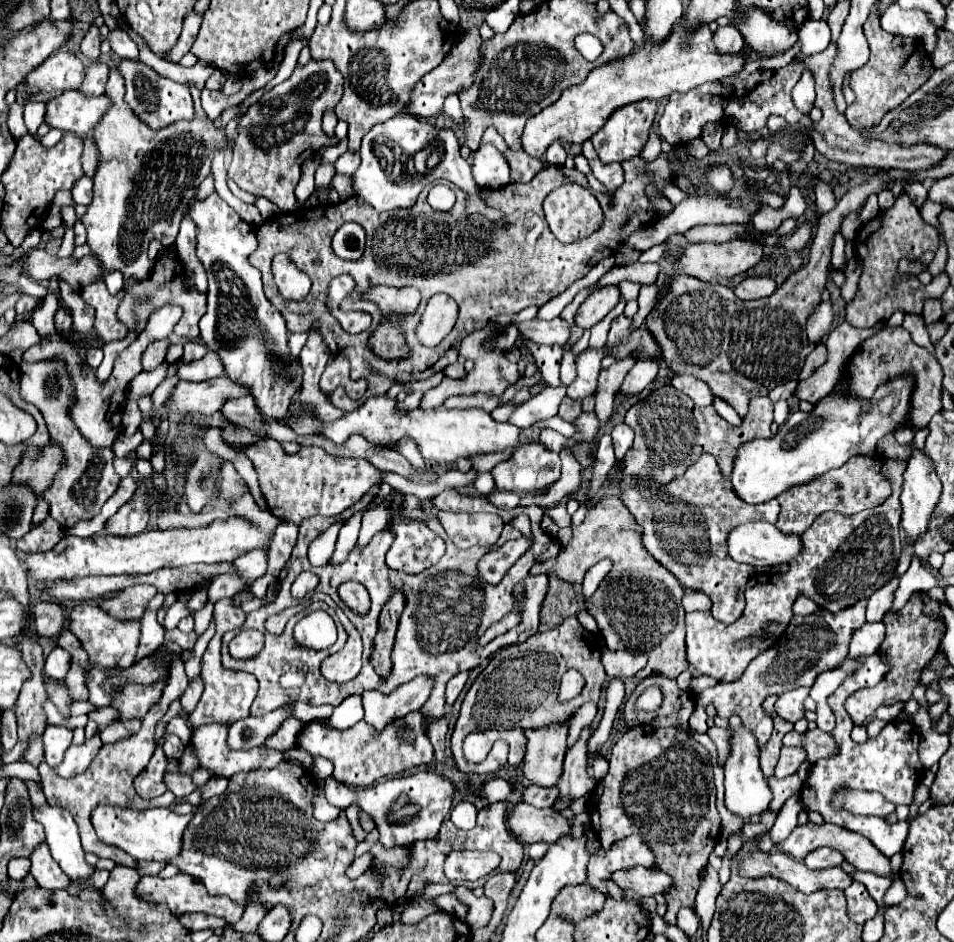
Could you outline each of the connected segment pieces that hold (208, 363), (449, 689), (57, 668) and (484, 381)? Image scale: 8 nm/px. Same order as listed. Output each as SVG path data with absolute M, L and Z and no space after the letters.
M208 350L208 354L200 360L192 360L186 362L178 368L176 376L180 376L180 380L210 380L216 376L222 376L224 368L222 368L222 360L218 360L218 354L214 350Z
M462 672L462 674L456 674L454 678L450 678L450 682L446 684L446 710L448 712L452 710L452 704L458 698L458 694L462 692L466 680L468 680L468 672Z
M56 646L46 658L46 672L48 672L48 676L52 676L56 680L62 680L66 676L66 672L70 670L70 662L72 662L70 654L64 648Z
M474 332L474 334L466 336L466 338L462 340L462 344L458 347L459 355L466 357L466 359L471 359L474 362L474 369L464 377L464 380L444 378L438 386L434 386L434 388L440 388L440 386L442 386L442 392L444 392L444 396L436 396L436 400L440 400L438 404L430 402L430 398L428 398L428 390L426 390L426 392L424 392L424 398L422 398L422 402L420 402L420 408L426 410L426 408L440 406L442 400L446 400L446 398L450 398L450 396L454 396L454 394L476 394L476 392L486 392L486 394L496 394L496 396L498 396L498 394L502 394L508 386L512 386L512 384L520 378L518 364L508 362L508 360L502 356L500 350L488 351L485 348L482 348L480 342L484 340L484 336L486 336L486 334Z

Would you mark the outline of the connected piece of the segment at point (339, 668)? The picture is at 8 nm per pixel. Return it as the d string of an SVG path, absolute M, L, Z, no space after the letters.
M336 606L336 614L338 614L344 630L348 632L348 642L344 644L342 650L328 656L322 662L320 670L322 670L322 676L332 682L348 682L348 680L356 678L356 674L362 668L362 638L358 634L358 630L352 626L352 622L346 618L342 608Z

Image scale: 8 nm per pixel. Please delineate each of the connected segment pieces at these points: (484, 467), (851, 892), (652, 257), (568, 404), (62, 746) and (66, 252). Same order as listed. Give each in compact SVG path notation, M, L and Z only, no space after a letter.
M504 450L504 452L496 452L496 454L484 454L470 456L469 459L472 460L472 468L482 474L482 472L490 472L498 462L510 458L512 450Z
M852 882L844 890L844 894L846 894L846 902L848 902L850 920L854 920L858 924L864 924L866 920L874 918L874 914L878 912L876 902L870 898L868 890L860 882Z
M665 243L653 246L652 248L641 254L637 261L642 263L658 262L661 258L661 253L663 253L663 247L665 247Z
M564 396L562 398L562 404L560 404L560 410L558 410L558 416L576 426L576 420L578 420L580 414L582 414L580 400L572 400L570 396Z
M46 726L44 730L44 762L48 766L58 766L62 762L66 748L72 742L72 730L62 726Z
M62 221L62 225L65 227L66 231L64 234L64 242L62 242L62 246L60 246L60 252L58 252L58 256L60 256L60 258L64 258L64 256L70 256L70 254L74 252L75 248L73 228L67 228L64 221Z

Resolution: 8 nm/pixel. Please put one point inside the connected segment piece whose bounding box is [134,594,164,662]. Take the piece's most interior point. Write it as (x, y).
(152, 633)

